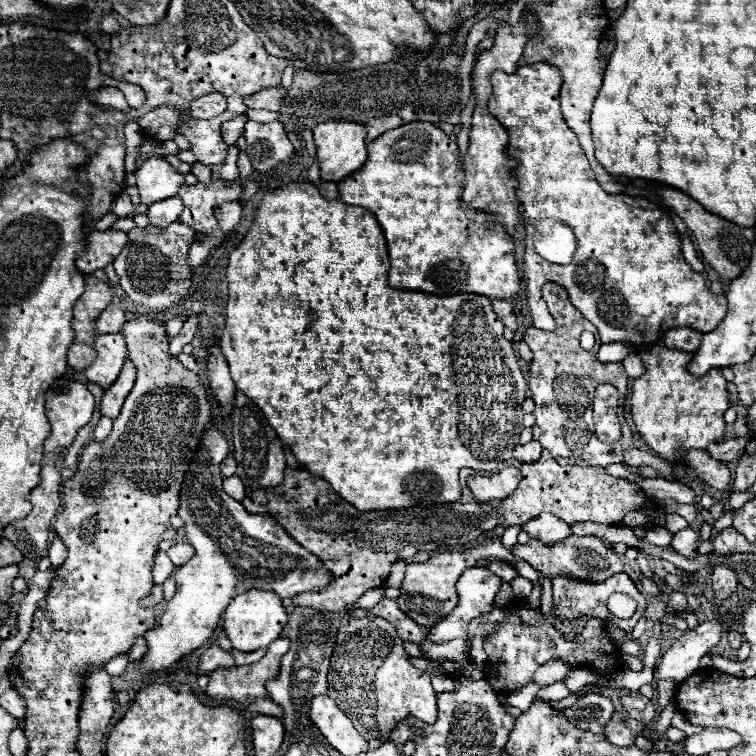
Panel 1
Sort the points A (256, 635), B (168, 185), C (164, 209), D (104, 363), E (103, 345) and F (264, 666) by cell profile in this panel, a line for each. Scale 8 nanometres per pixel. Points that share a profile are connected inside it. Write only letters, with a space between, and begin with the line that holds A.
A
B
C
D E
F

